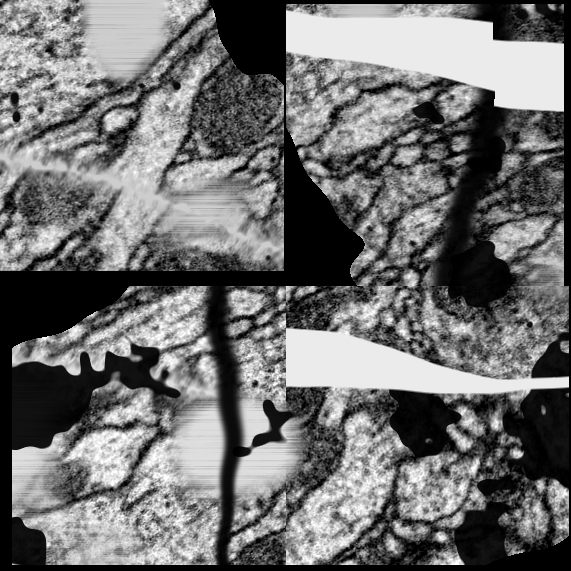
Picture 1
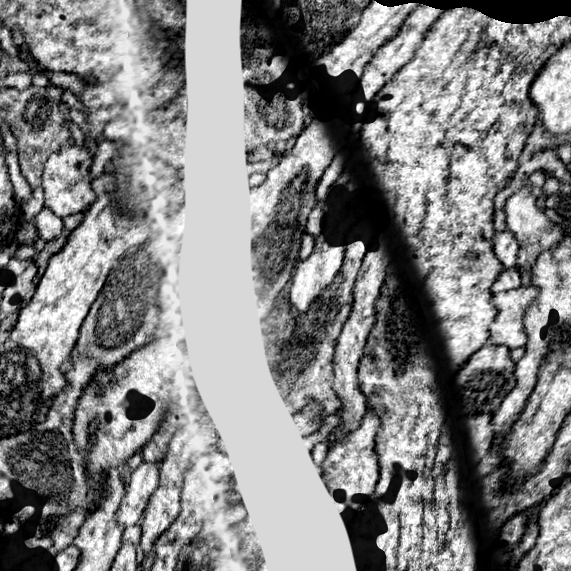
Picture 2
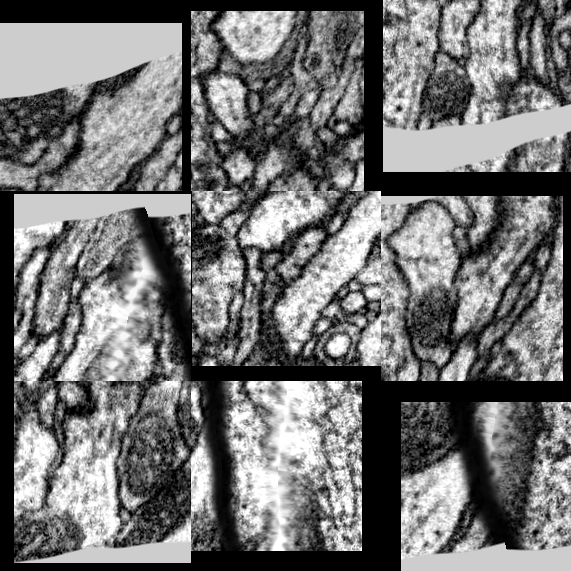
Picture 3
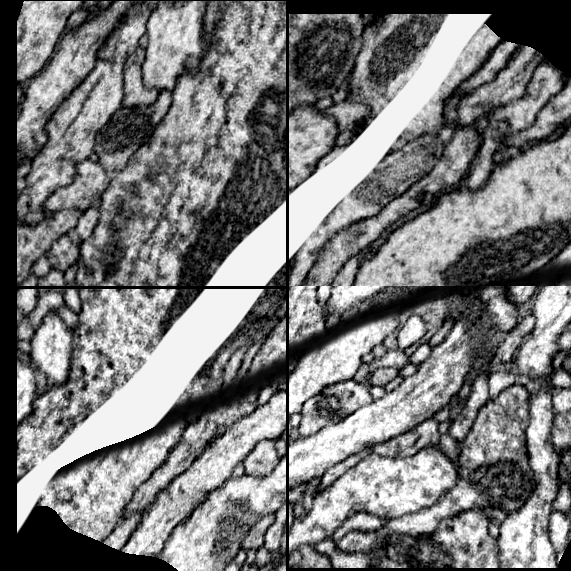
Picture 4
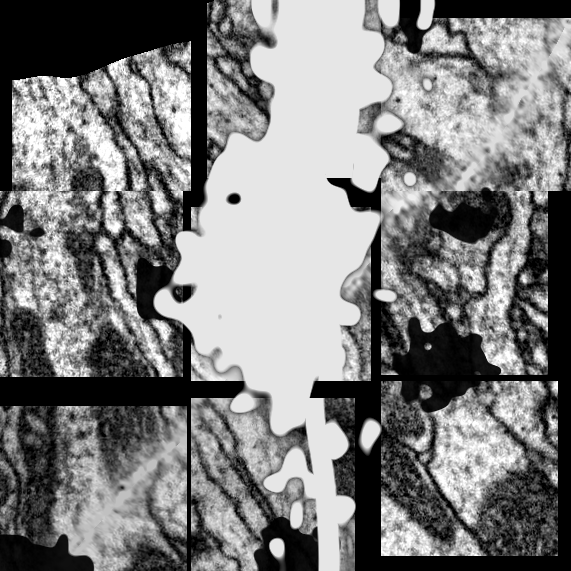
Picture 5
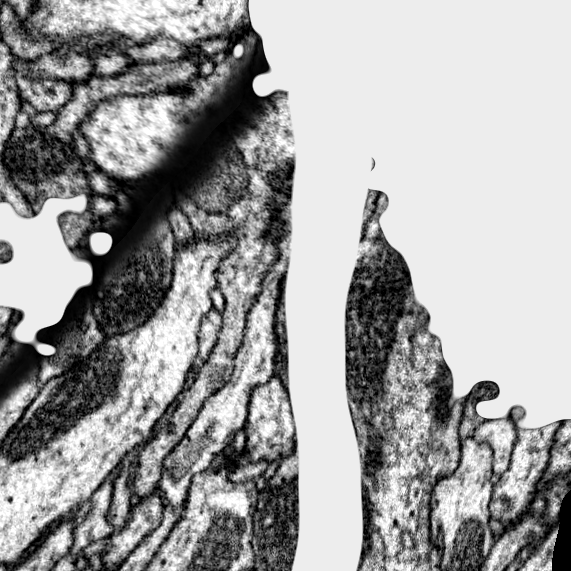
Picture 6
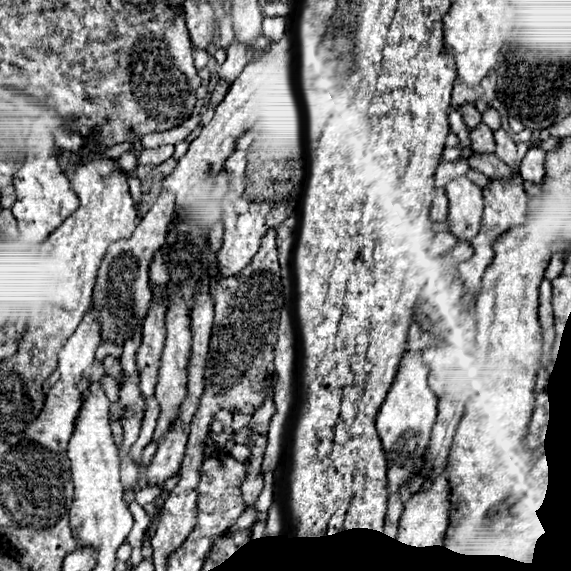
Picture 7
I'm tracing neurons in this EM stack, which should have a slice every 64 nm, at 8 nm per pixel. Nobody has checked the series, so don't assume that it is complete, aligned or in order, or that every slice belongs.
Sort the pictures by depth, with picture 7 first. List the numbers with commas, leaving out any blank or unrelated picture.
7, 1, 2, 3, 4, 6, 5

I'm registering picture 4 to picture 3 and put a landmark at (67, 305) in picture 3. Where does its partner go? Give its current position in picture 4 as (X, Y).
(452, 129)

